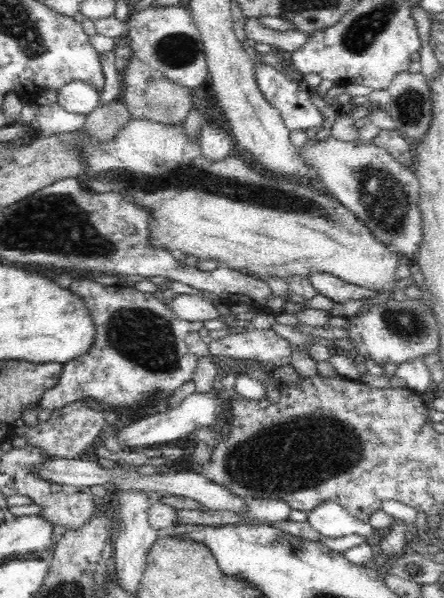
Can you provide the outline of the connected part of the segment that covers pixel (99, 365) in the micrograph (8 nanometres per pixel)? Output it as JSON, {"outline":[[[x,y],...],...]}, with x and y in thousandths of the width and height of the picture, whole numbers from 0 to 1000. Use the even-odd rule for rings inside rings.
{"outline":[[[187,465],[164,467],[155,485],[180,497],[200,517],[214,543],[212,570],[191,592],[142,609],[142,624],[128,642],[101,652],[97,666],[86,672],[90,684],[122,687],[200,662],[239,681],[295,691],[306,687],[309,679],[318,679],[322,669],[354,659],[376,659],[381,664],[403,645],[435,637],[446,597],[426,589],[417,562],[455,548],[457,538],[426,538],[403,532],[376,503],[351,498],[347,492],[313,488],[304,480],[227,478],[209,468]]]}

